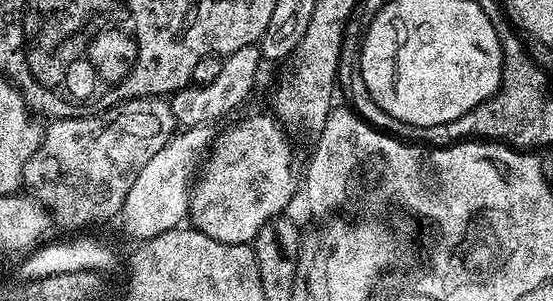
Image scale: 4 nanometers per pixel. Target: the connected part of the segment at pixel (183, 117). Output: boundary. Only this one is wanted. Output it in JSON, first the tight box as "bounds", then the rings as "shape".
{"bounds":[170,45,263,128],"shape":[[[249,45],[224,57],[219,75],[203,85],[188,84],[170,97],[174,121],[183,128],[195,125],[214,125],[215,121],[237,109],[251,94],[263,57],[258,45]]]}

